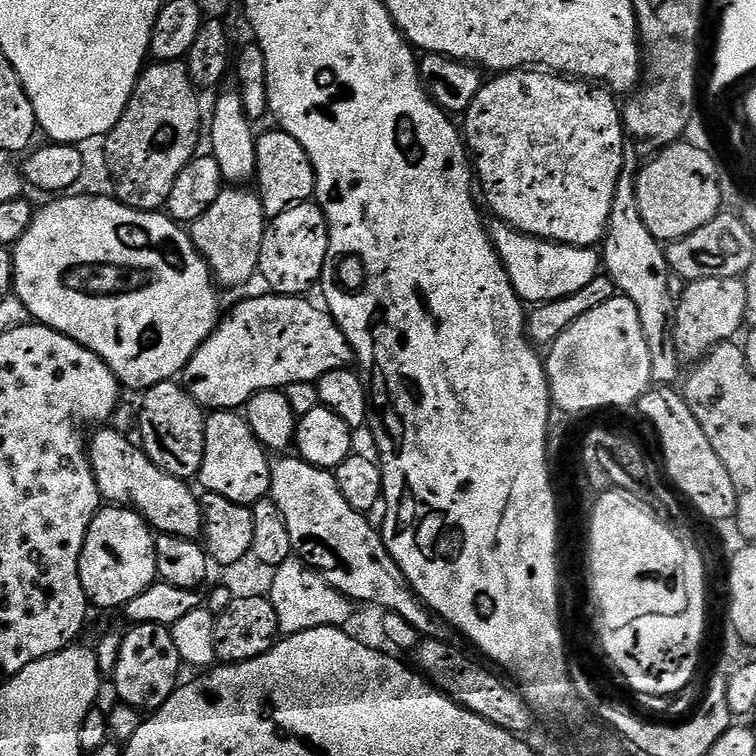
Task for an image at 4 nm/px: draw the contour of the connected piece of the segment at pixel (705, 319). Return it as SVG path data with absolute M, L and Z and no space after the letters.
M741 277L691 281L676 301L676 323L672 330L681 361L699 362L719 344L731 341L735 337L732 335L745 327L745 314L746 286Z

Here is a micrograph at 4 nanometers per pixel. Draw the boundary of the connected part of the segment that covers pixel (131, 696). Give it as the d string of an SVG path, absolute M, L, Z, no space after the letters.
M163 624L131 625L132 629L124 632L122 650L118 654L118 666L114 673L116 692L121 701L141 710L160 708L172 697L178 687L176 675L182 669L182 661L171 631Z

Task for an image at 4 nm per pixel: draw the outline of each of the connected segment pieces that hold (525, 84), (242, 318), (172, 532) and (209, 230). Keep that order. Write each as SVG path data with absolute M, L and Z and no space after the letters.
M517 70L514 72L502 72L491 77L492 81L481 83L478 94L474 98L472 105L468 107L468 111L463 113L462 120L462 135L466 141L466 147L474 157L474 172L478 177L478 188L484 191L484 196L488 199L488 204L492 207L492 216L497 220L503 220L509 224L511 228L517 228L520 232L524 232L527 236L536 236L539 240L552 240L556 244L569 244L570 246L578 246L579 248L590 248L599 245L604 239L605 232L608 231L608 219L610 218L610 206L614 206L614 190L618 186L618 178L620 171L624 169L624 157L626 155L626 137L624 135L624 122L622 119L622 108L618 103L617 97L613 95L609 89L603 86L597 86L592 82L585 82L579 78L561 78L557 73L551 70Z
M252 296L232 309L198 346L182 373L182 383L205 410L240 410L248 399L259 392L285 390L291 383L310 383L321 380L339 368L347 368L354 357L346 334L334 323L319 303L311 304L304 296Z
M100 426L87 441L88 461L92 463L92 473L96 479L96 485L101 497L105 501L111 502L116 506L131 506L139 512L149 525L157 533L165 536L187 536L196 538L204 531L204 510L202 500L199 495L195 496L188 487L189 481L180 480L176 476L171 476L166 470L162 470L155 464L143 450L139 443L128 441L129 437L123 432L116 431L111 426Z
M228 186L218 194L214 206L190 225L190 235L200 257L208 263L208 269L217 285L236 288L253 275L257 275L262 254L262 238L266 227L264 207L255 191L247 192L244 186Z

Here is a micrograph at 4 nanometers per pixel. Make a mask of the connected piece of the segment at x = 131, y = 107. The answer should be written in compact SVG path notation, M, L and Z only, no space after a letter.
M162 60L159 62L152 62L145 67L144 71L140 74L140 81L136 83L136 89L132 91L130 102L126 106L126 110L122 114L122 118L118 123L112 127L111 132L108 133L104 144L104 156L108 159L108 172L112 175L112 180L116 183L116 192L114 191L115 199L119 200L121 204L130 206L139 212L155 212L163 209L167 205L170 198L170 190L174 187L174 178L178 178L178 174L182 174L184 167L198 155L196 148L202 144L202 124L200 128L200 100L198 97L198 90L190 82L190 74L188 73L188 65L184 60Z

